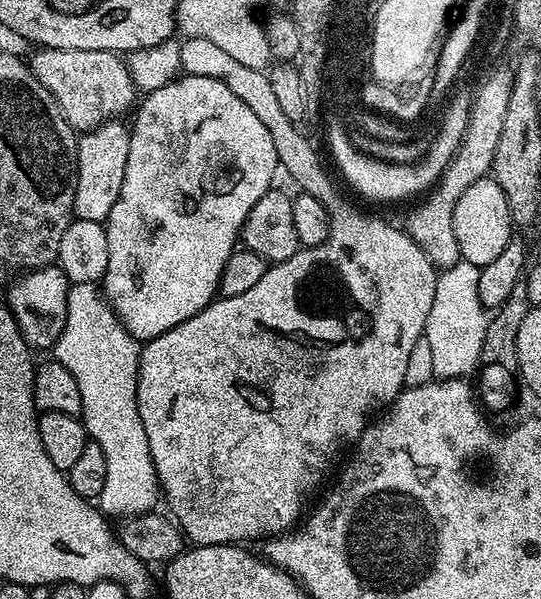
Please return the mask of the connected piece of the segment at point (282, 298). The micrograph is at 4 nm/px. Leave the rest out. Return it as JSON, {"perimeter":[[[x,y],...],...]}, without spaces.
{"perimeter":[[[186,38],[179,43],[181,48],[181,71],[184,75],[209,76],[213,80],[221,80],[256,114],[257,120],[269,128],[269,137],[273,140],[273,148],[277,148],[277,160],[280,167],[291,173],[293,181],[304,194],[314,196],[325,204],[331,223],[325,240],[316,246],[304,246],[289,260],[268,265],[267,271],[249,288],[249,292],[241,292],[241,296],[219,296],[210,302],[197,316],[189,316],[177,328],[169,328],[161,336],[152,338],[139,352],[139,371],[137,371],[137,412],[141,412],[141,424],[145,424],[145,437],[149,439],[149,452],[153,456],[155,474],[159,478],[159,488],[162,497],[167,498],[167,506],[174,521],[185,535],[188,543],[197,546],[222,546],[224,544],[247,544],[250,538],[266,540],[280,534],[288,533],[300,525],[307,501],[311,493],[323,482],[327,469],[335,462],[335,457],[343,449],[359,441],[364,430],[371,425],[373,419],[384,408],[399,397],[404,389],[405,367],[413,352],[413,344],[424,337],[426,318],[433,307],[434,290],[437,288],[437,268],[425,256],[425,252],[407,234],[406,229],[394,226],[375,214],[366,214],[359,206],[354,206],[343,195],[344,187],[331,179],[329,171],[323,167],[323,158],[315,151],[315,146],[298,130],[296,123],[285,116],[277,96],[273,92],[270,77],[257,68],[249,68],[241,64],[222,48],[217,48],[210,40]]]}

